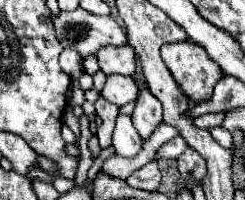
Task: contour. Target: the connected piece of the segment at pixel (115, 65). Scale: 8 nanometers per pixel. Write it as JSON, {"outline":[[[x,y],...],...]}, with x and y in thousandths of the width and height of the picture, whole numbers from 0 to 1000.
{"outline":[[[510,225],[510,235],[420,235],[396,265],[404,295],[404,335],[420,365],[461,375],[461,365],[494,365],[494,375],[543,375],[559,305],[551,305],[551,255]]]}

